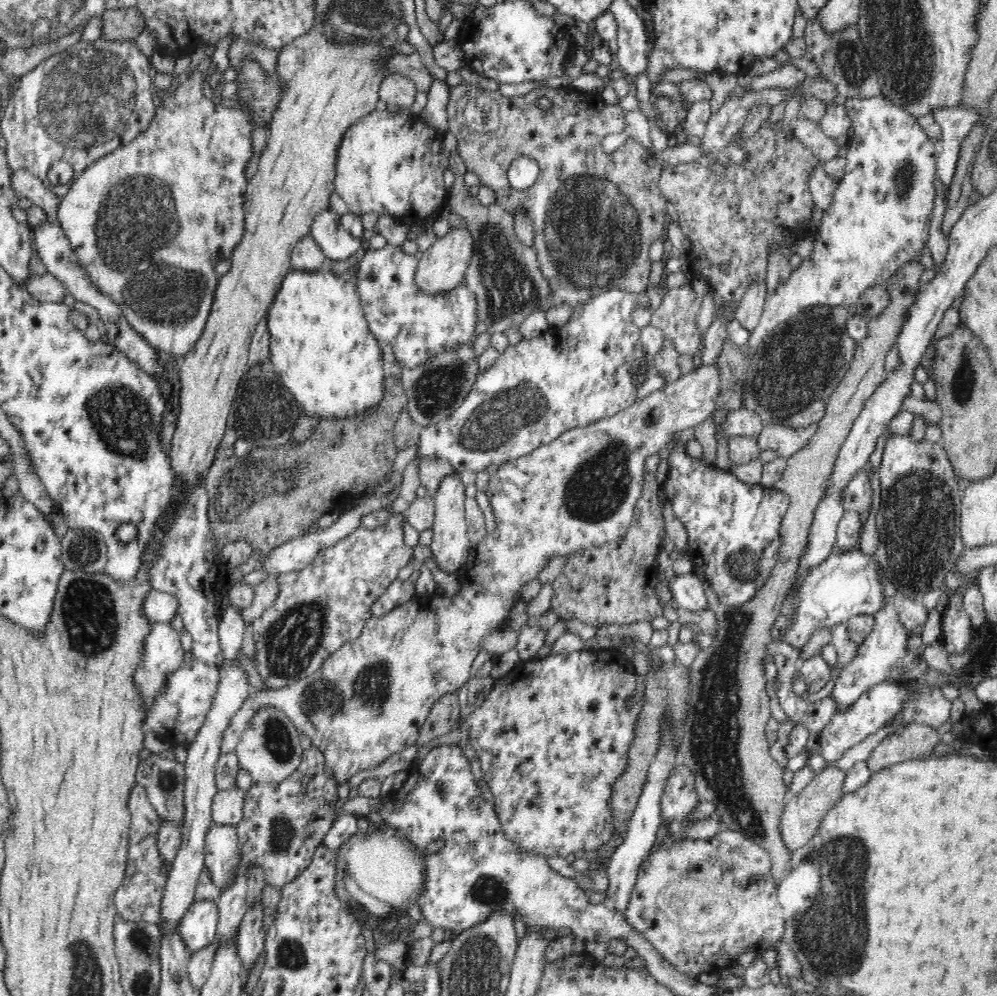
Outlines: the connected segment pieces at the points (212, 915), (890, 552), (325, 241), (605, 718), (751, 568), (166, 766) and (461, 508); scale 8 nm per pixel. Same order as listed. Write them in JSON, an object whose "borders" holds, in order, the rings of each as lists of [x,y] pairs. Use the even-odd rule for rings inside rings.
{"borders":[[[[195,900],[192,902],[192,904],[188,907],[188,910],[184,913],[183,918],[180,919],[180,922],[178,923],[180,937],[184,939],[184,943],[186,943],[186,946],[190,949],[190,954],[192,951],[214,942],[218,921],[219,910],[216,901]]],[[[893,435],[886,441],[878,474],[881,491],[875,525],[879,550],[874,557],[901,597],[921,600],[928,592],[945,587],[946,574],[952,572],[955,560],[965,549],[960,534],[961,494],[954,467],[940,441],[930,443],[925,439],[916,441],[910,435]]],[[[330,209],[319,212],[313,218],[310,234],[328,262],[346,260],[361,248],[362,239],[352,236],[342,226],[340,215]]],[[[597,649],[572,651],[564,654],[549,653],[544,659],[532,658],[521,662],[519,666],[510,671],[507,675],[495,681],[490,693],[485,697],[481,706],[478,706],[466,719],[461,720],[460,726],[468,726],[469,745],[476,751],[476,757],[480,761],[483,773],[483,780],[486,781],[494,795],[494,809],[497,818],[501,822],[503,831],[510,840],[519,844],[530,854],[542,855],[544,857],[562,856],[567,857],[572,852],[594,852],[612,838],[613,809],[611,806],[612,787],[620,776],[624,775],[627,768],[628,756],[633,740],[635,740],[634,728],[638,714],[642,710],[642,699],[635,697],[636,681],[638,675],[630,660],[626,660],[618,650],[606,652],[606,649],[599,652]],[[632,696],[633,707],[628,711],[626,698]]],[[[683,439],[669,456],[669,473],[662,484],[666,499],[673,508],[675,517],[687,530],[687,554],[695,569],[702,570],[719,601],[727,606],[747,603],[764,584],[777,563],[782,546],[780,527],[789,507],[789,496],[772,487],[745,484],[729,471],[720,470],[715,465],[706,464],[702,458],[690,457],[685,453]]],[[[151,754],[146,760],[142,760],[137,767],[135,782],[146,789],[148,801],[156,810],[159,817],[166,821],[174,821],[178,825],[183,824],[184,814],[184,787],[185,767],[175,760],[166,760],[165,756]]],[[[458,473],[447,474],[440,481],[440,486],[433,496],[435,502],[435,517],[433,522],[434,537],[430,545],[432,552],[432,560],[440,569],[446,572],[458,572],[464,562],[467,561],[468,553],[471,552],[473,546],[469,540],[468,525],[465,517],[465,498],[464,483],[458,477]]]]}

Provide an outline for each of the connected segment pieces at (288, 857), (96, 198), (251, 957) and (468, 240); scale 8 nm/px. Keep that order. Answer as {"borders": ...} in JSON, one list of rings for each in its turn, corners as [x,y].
{"borders":[[[[313,745],[303,750],[303,754],[300,766],[290,779],[282,780],[278,785],[253,783],[250,786],[245,792],[243,818],[236,826],[243,859],[254,867],[260,867],[265,874],[265,884],[278,890],[296,881],[298,874],[310,864],[315,850],[322,844],[337,816],[337,808],[331,805],[340,799],[338,785],[325,764],[324,754]]],[[[213,57],[202,61],[186,80],[174,84],[174,91],[168,98],[161,100],[160,106],[155,108],[149,125],[140,131],[125,147],[120,146],[110,154],[104,155],[91,165],[88,165],[79,177],[70,182],[68,192],[60,198],[57,210],[57,220],[70,241],[76,257],[80,260],[80,267],[92,278],[92,285],[100,294],[108,295],[124,314],[128,325],[140,333],[144,341],[154,345],[160,352],[168,352],[176,356],[185,355],[198,342],[204,332],[209,314],[214,304],[214,294],[218,288],[220,276],[216,273],[216,264],[232,257],[233,248],[241,241],[244,230],[245,194],[248,186],[246,181],[246,164],[250,162],[252,149],[253,126],[248,114],[239,107],[224,107],[217,99],[208,99],[201,86],[202,76],[208,69],[212,69]]],[[[260,900],[260,904],[254,904],[252,908],[247,908],[244,918],[239,924],[239,929],[237,930],[237,955],[241,960],[243,969],[246,970],[246,974],[249,974],[250,970],[254,968],[254,964],[256,964],[256,962],[258,962],[258,958],[260,958],[260,952],[265,948],[265,931],[264,926],[262,925],[262,917],[263,906],[262,900]]],[[[451,227],[450,232],[438,238],[433,245],[421,252],[418,256],[418,268],[416,268],[416,287],[424,293],[438,297],[461,286],[465,281],[465,275],[474,256],[474,241],[466,227]]]]}

